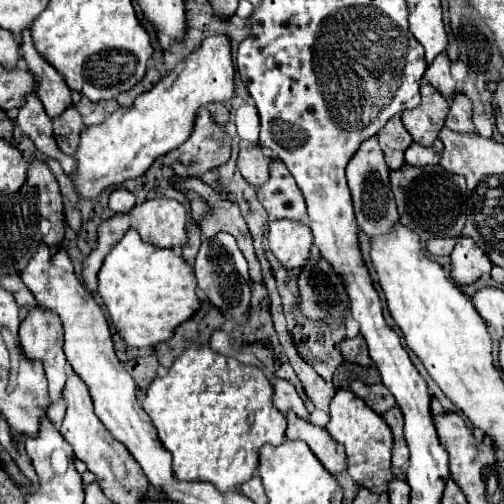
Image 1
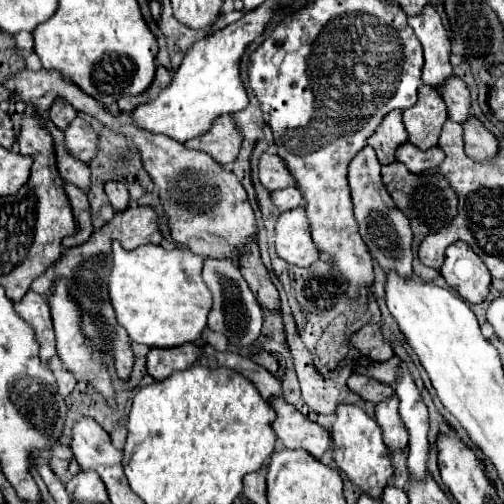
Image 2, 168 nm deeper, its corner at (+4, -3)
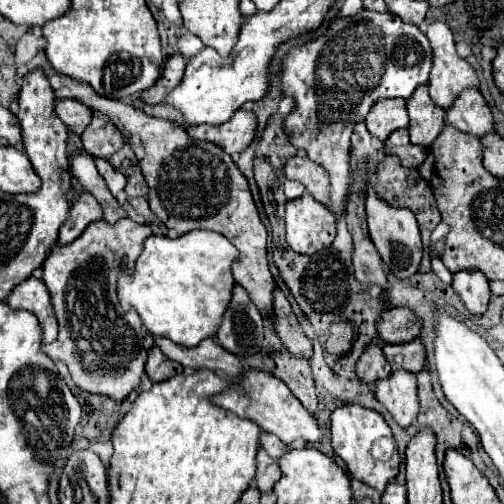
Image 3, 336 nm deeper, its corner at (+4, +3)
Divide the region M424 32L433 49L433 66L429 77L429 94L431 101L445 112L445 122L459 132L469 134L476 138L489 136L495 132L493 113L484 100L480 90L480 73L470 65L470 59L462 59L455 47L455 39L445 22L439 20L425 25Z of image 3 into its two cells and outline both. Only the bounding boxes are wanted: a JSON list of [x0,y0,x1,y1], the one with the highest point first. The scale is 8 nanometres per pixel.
[[424,20,481,112],[445,89,495,138]]

